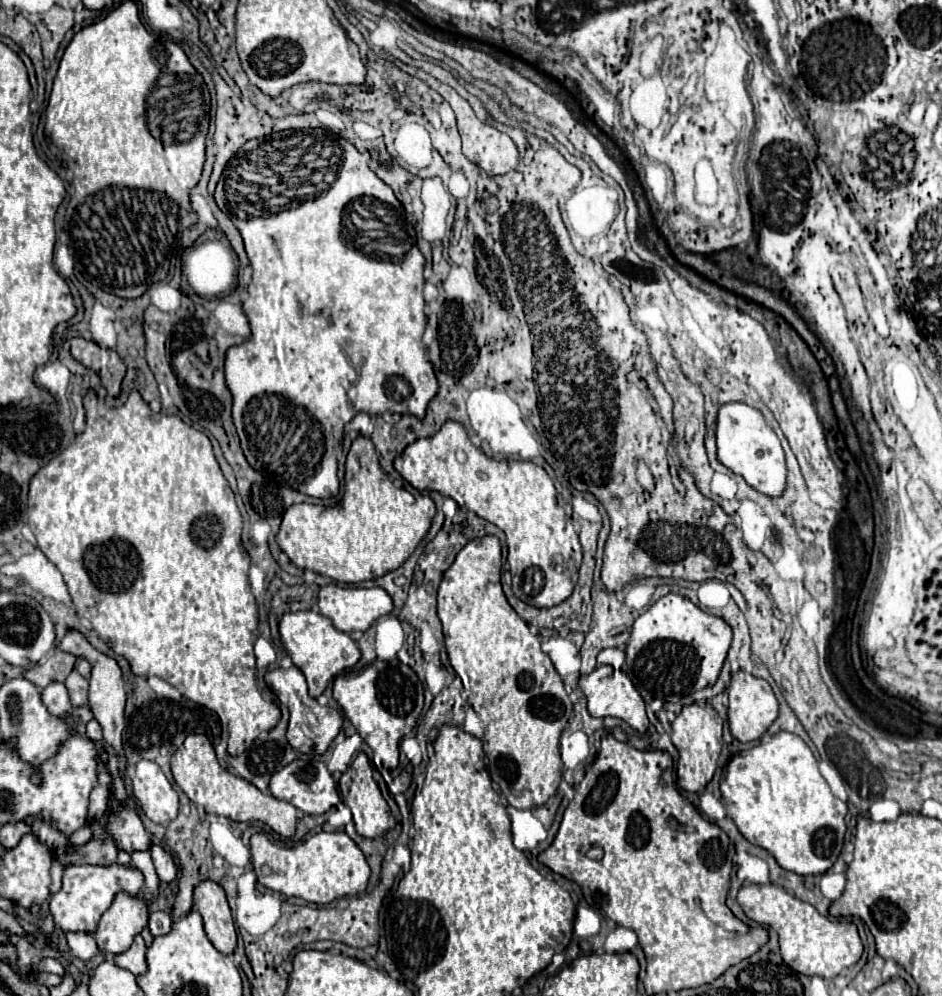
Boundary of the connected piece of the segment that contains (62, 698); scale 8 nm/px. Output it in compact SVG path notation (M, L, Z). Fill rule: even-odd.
M51 683L49 687L43 689L41 693L43 703L49 707L49 713L57 715L57 717L69 717L73 711L73 705L69 701L67 689L63 683Z

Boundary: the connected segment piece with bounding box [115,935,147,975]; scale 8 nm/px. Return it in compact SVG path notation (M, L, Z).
M135 935L135 941L133 945L129 947L129 951L125 951L125 955L117 955L115 963L135 975L139 975L141 971L145 971L145 943L143 943L143 937L141 935Z

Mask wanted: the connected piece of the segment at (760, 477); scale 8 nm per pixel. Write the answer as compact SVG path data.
M727 403L719 409L717 415L717 457L733 473L741 475L747 485L769 497L781 497L787 487L787 465L783 447L767 425L765 417L745 405L745 403Z

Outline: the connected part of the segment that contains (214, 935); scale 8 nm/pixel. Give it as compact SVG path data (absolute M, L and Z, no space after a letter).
M215 881L199 883L195 887L195 909L201 913L207 937L215 949L231 955L237 947L237 933L223 887Z

